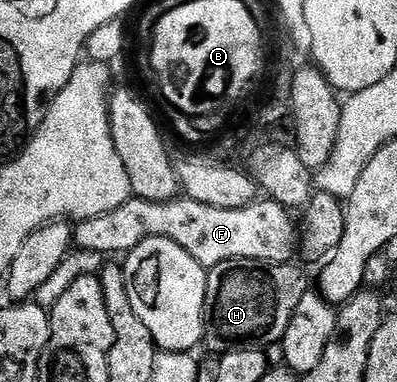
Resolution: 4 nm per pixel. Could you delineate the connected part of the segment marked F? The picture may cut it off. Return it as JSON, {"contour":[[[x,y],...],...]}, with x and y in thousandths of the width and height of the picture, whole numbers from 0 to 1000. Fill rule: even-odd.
{"contour":[[[330,518],[310,529],[310,539],[270,550],[270,560],[191,579],[181,589],[184,636],[214,660],[275,670],[282,660],[322,665],[370,623],[431,623],[431,634],[461,644],[461,654],[471,654],[471,665],[521,707],[552,686],[584,681],[718,691],[741,678],[753,634],[746,584],[730,565],[723,545],[675,518],[650,521],[602,550],[552,550],[474,518],[438,518],[421,529]]]}

